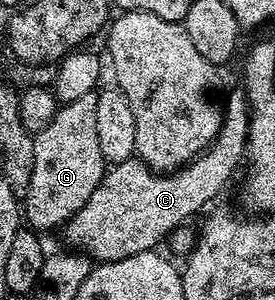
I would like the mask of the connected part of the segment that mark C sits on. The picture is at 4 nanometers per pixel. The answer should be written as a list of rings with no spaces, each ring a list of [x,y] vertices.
[[[240,91],[229,96],[229,105],[223,108],[221,133],[212,144],[197,157],[196,160],[178,168],[176,172],[162,174],[154,172],[139,158],[124,160],[112,165],[101,177],[99,186],[91,190],[91,198],[83,202],[78,212],[63,226],[65,240],[70,249],[76,250],[89,257],[90,261],[106,264],[123,258],[131,258],[135,254],[152,252],[158,247],[161,239],[172,237],[178,228],[182,227],[200,208],[205,208],[225,188],[225,183],[233,176],[237,167],[242,167],[245,156],[245,143],[249,141],[249,102]]]

